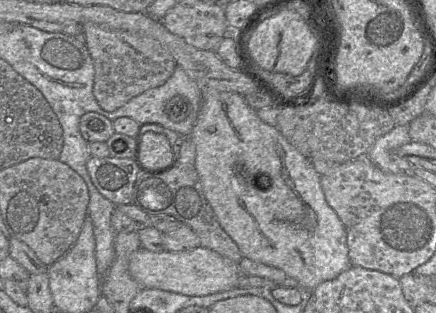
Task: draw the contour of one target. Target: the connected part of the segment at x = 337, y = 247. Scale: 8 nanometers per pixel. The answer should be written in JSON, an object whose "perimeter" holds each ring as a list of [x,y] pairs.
{"perimeter":[[[201,88],[201,92],[202,103],[189,135],[196,148],[194,168],[198,173],[204,195],[212,207],[218,222],[237,244],[243,257],[281,269],[288,276],[297,280],[300,288],[310,291],[314,290],[322,282],[336,278],[351,267],[345,228],[338,215],[328,205],[321,187],[321,176],[314,169],[311,161],[297,151],[275,126],[270,126],[261,121],[257,115],[257,111],[247,104],[244,96],[235,92],[218,91],[213,88]]]}

